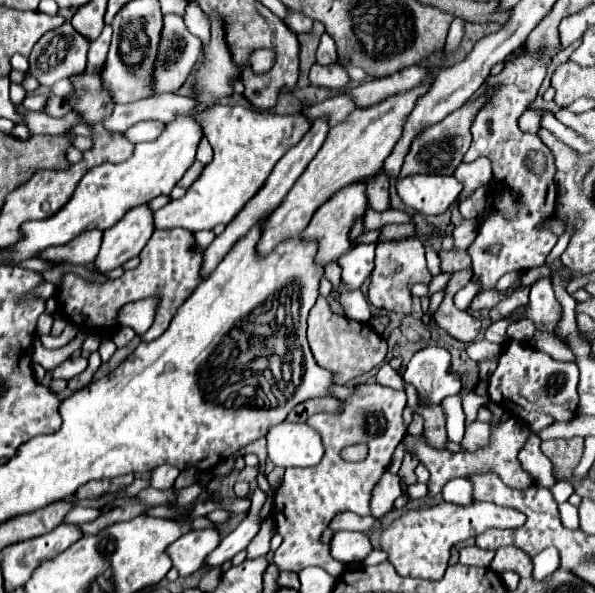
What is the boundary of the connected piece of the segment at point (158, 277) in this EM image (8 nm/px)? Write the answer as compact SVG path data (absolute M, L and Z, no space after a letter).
M172 228L172 230L154 230L152 238L140 252L140 264L134 270L128 270L128 274L122 274L116 280L106 282L88 282L76 274L64 274L58 290L56 290L56 304L62 318L68 318L68 322L76 324L80 330L88 330L90 334L98 336L110 336L118 328L116 316L122 306L128 302L138 302L144 298L158 298L154 324L148 328L146 334L140 336L142 342L152 342L158 336L164 334L168 328L172 316L176 310L186 302L186 298L196 290L196 286L202 282L200 268L202 268L202 256L204 252L198 250L194 234L186 228Z

